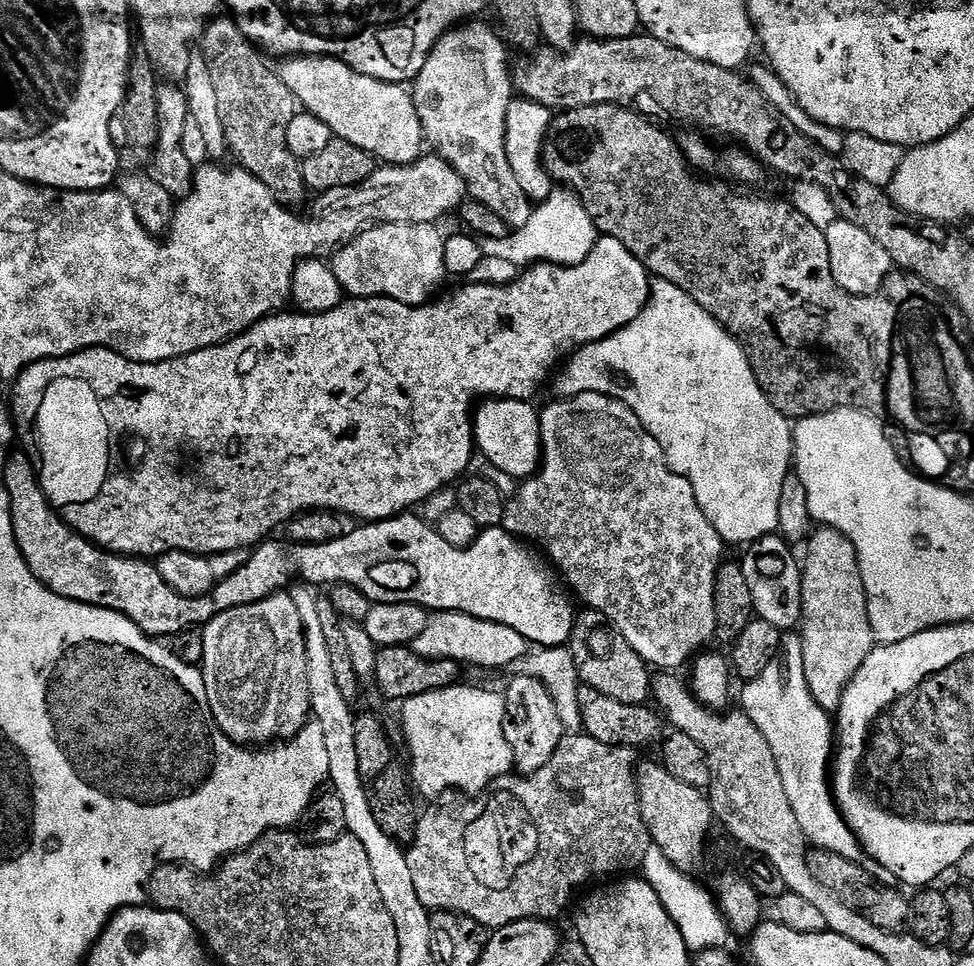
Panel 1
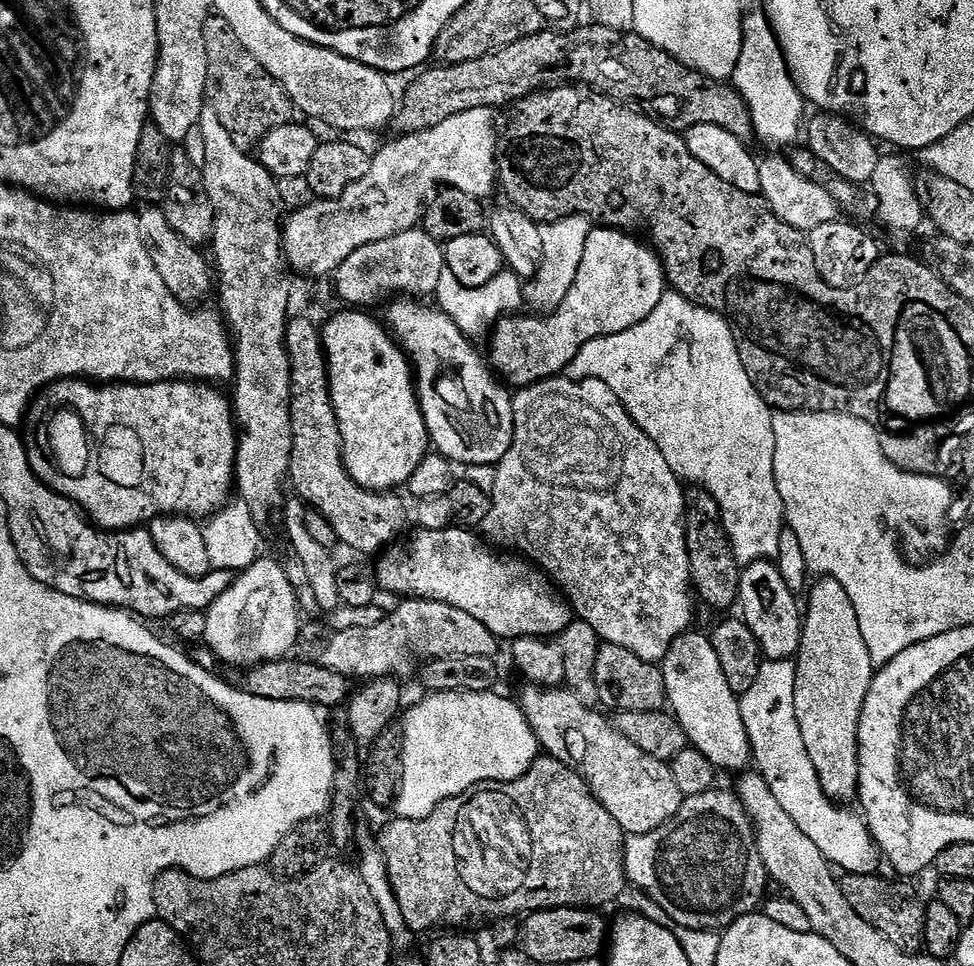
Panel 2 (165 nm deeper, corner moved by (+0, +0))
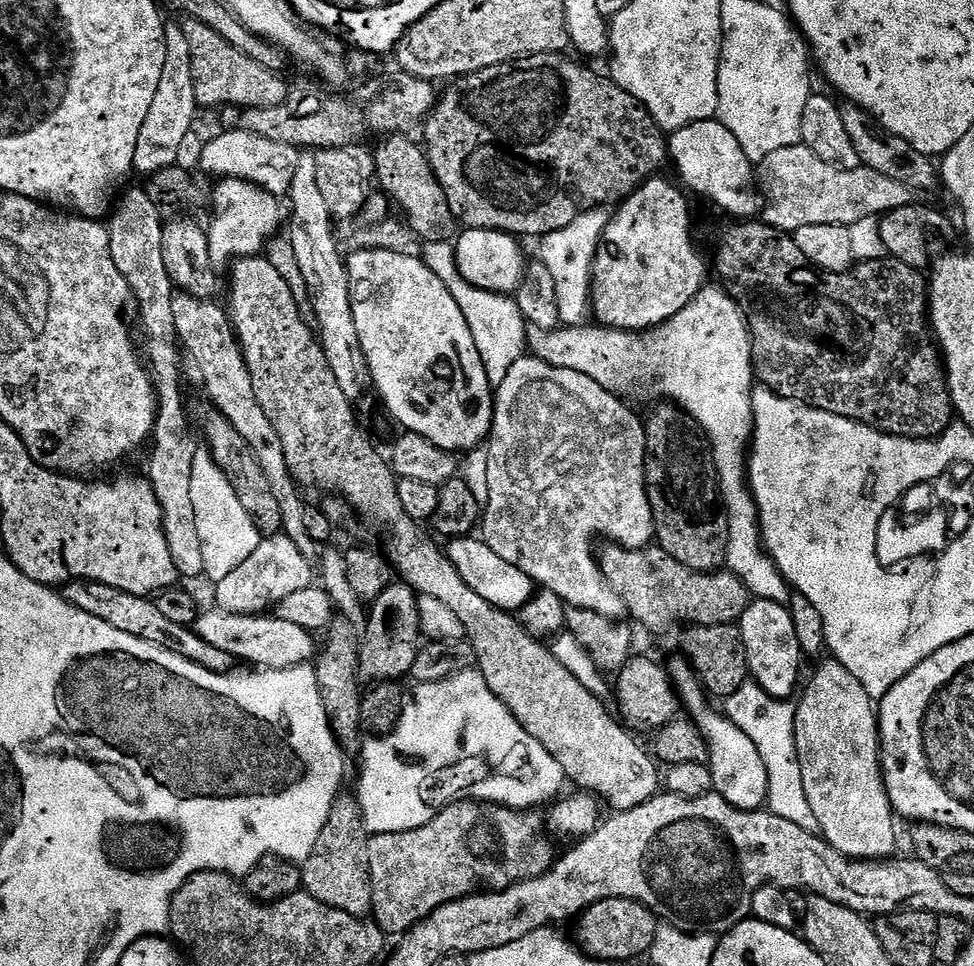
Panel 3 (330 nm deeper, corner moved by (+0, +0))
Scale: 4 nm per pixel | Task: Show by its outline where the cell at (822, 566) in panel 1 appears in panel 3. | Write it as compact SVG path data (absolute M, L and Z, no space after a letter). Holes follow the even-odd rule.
M834 658L827 659L819 661L816 673L808 680L808 689L799 693L796 704L796 749L798 766L802 766L802 790L810 810L814 810L814 818L818 818L819 835L829 846L850 860L883 860L895 853L897 821L880 773L878 712L873 697L862 690L862 682Z

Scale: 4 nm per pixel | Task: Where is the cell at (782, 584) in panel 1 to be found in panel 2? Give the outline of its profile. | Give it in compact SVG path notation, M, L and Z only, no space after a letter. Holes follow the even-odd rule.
M759 560L741 571L738 612L754 638L758 638L761 653L769 660L792 660L800 651L802 608L796 605L796 600L797 593L786 586L786 578L782 578L773 561Z

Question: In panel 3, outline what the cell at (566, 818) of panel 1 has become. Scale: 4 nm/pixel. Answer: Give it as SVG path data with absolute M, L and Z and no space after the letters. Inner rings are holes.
M461 798L440 809L434 818L430 818L430 822L426 822L426 826L405 832L373 835L368 842L371 915L378 927L389 937L399 938L446 902L461 900L464 896L485 890L508 888L521 880L531 880L533 876L547 872L554 863L552 844L540 833L545 831L545 821L532 815L536 814Z

